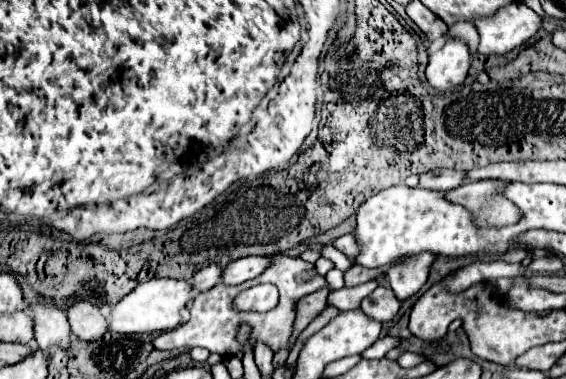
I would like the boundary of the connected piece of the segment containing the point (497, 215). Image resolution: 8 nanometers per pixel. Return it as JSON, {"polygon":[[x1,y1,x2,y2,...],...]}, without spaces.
{"polygon":[[472,181,472,183,462,183,456,189,450,189,444,199,450,203,461,204,469,209,474,215,474,221,479,227,503,227,510,225,512,221,516,221,518,213,516,207,510,201,504,201,504,196,501,194,502,189,506,185,505,181]]}

